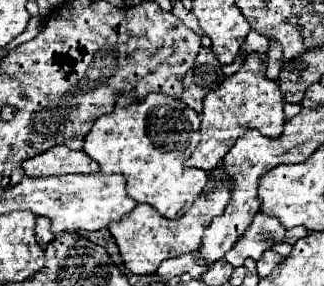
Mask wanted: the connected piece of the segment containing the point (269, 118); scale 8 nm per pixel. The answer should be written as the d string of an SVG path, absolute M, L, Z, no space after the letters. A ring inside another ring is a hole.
M266 53L248 55L238 73L224 79L218 89L210 91L210 95L204 99L204 113L202 113L202 123L200 123L202 139L196 151L190 155L186 167L196 167L204 171L216 169L222 157L236 143L236 139L248 129L258 129L262 135L272 137L272 139L282 135L284 95L278 83L266 79L264 73L266 73Z

